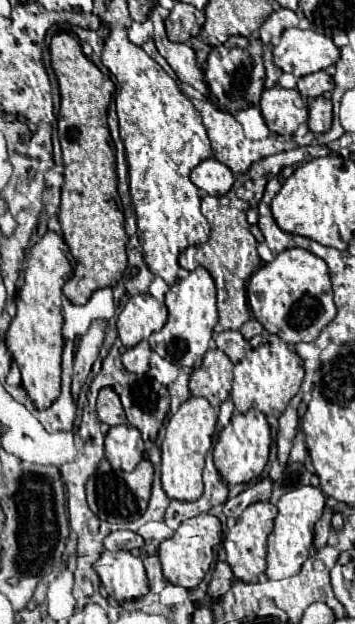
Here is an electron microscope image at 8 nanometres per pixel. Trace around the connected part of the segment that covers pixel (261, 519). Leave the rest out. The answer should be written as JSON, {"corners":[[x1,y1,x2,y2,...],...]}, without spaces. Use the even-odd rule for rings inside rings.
{"corners":[[256,502,248,506,242,516,236,520,236,526,230,528,224,536,224,548,228,554,228,564,234,572,234,578,240,582,258,582,260,574,266,572,266,538,272,532,276,506,270,502]]}

